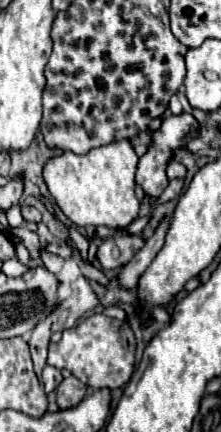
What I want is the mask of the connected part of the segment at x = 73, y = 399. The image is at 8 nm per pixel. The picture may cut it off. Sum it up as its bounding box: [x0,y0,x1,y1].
[56,376,86,410]

